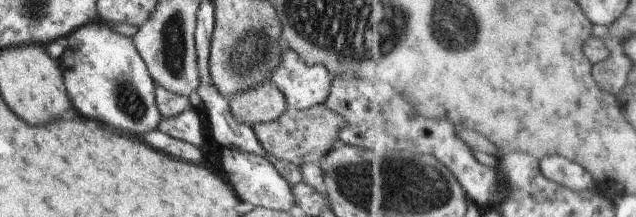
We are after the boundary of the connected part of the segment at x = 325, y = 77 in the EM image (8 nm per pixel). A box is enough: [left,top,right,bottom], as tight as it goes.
[267,47,332,111]

